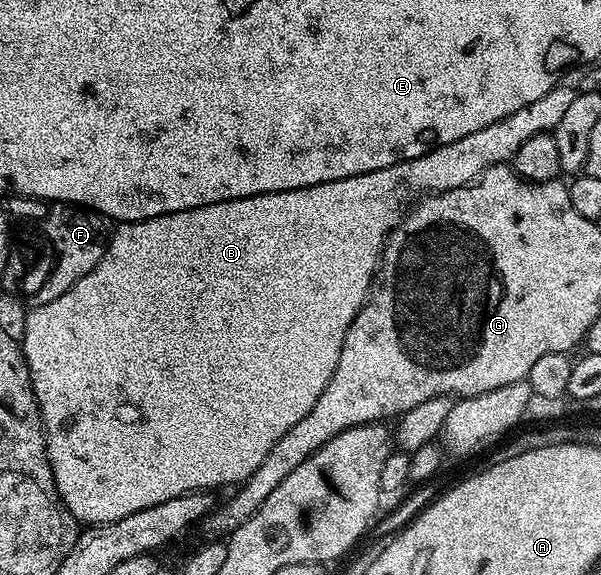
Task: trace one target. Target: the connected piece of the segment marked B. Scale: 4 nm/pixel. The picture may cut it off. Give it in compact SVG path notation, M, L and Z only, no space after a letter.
M572 85L554 86L550 93L538 97L538 101L530 101L530 105L502 117L502 121L494 121L494 125L486 125L486 129L478 129L478 133L462 137L462 141L450 141L441 147L433 146L417 159L405 159L386 169L322 185L251 195L133 223L120 223L117 231L115 228L111 232L108 247L98 265L94 265L86 277L66 289L62 297L54 297L54 301L46 305L32 307L26 317L22 350L32 378L36 404L40 407L40 420L44 422L48 464L54 473L60 500L67 511L84 525L113 523L122 517L130 517L130 513L161 505L164 501L192 491L211 492L214 487L224 487L227 483L239 485L249 479L254 469L266 461L266 453L270 453L270 449L274 449L274 445L278 445L278 441L282 441L282 437L286 437L286 433L294 429L294 425L298 425L298 421L302 421L310 409L314 409L318 397L322 397L322 389L326 389L330 377L334 377L346 329L350 329L354 317L368 300L380 266L384 241L400 224L409 204L429 193L475 183L486 169L507 164L524 141L543 131L555 132L558 121L562 121L566 108L573 103L577 93L577 88Z

